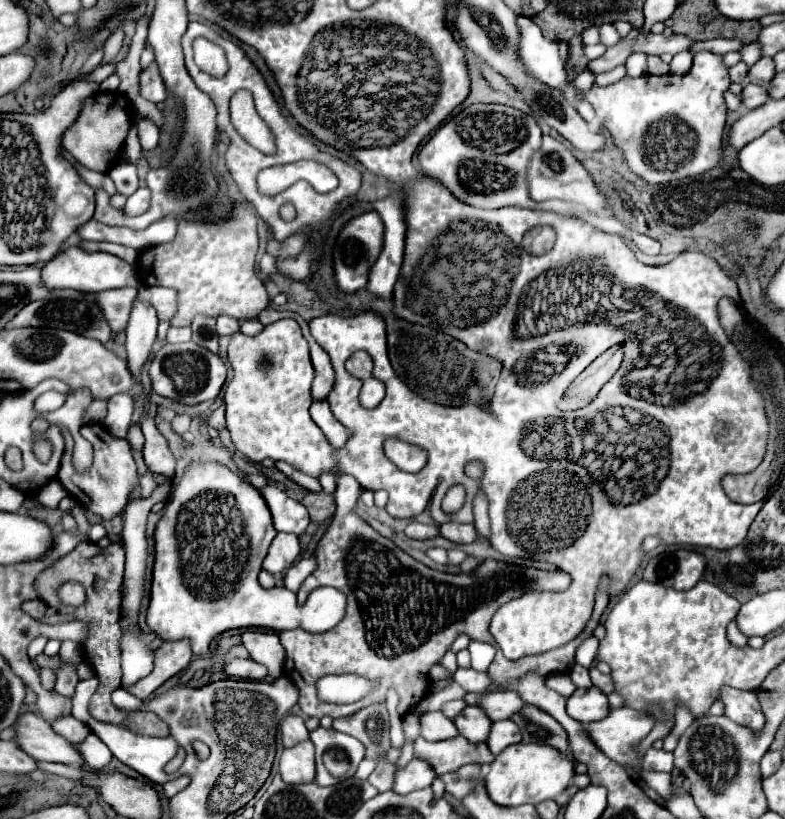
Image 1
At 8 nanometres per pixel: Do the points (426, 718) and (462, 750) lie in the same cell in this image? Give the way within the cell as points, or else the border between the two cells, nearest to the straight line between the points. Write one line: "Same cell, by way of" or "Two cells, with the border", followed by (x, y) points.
Two cells, with the border (420, 736), (424, 737), (427, 741), (435, 742), (444, 741), (445, 739), (450, 739), (451, 737), (456, 737), (458, 734)

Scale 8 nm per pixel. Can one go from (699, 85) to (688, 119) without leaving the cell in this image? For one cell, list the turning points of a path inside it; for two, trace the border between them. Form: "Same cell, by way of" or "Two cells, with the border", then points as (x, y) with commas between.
Same cell, by way of (694, 102)

